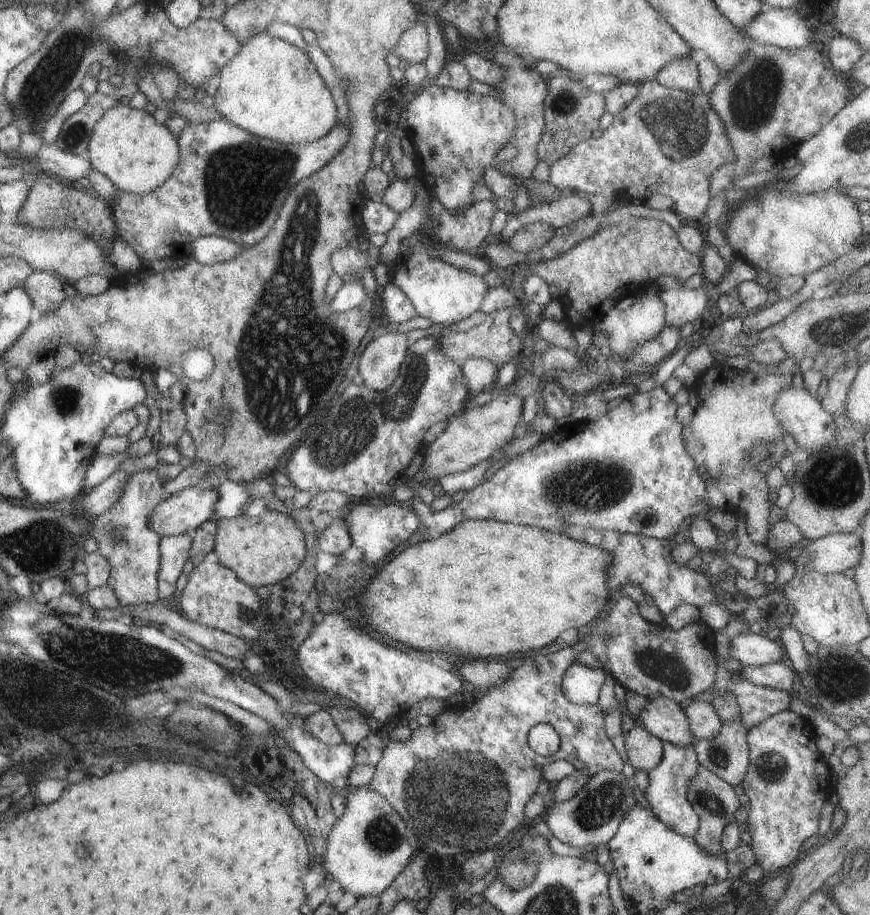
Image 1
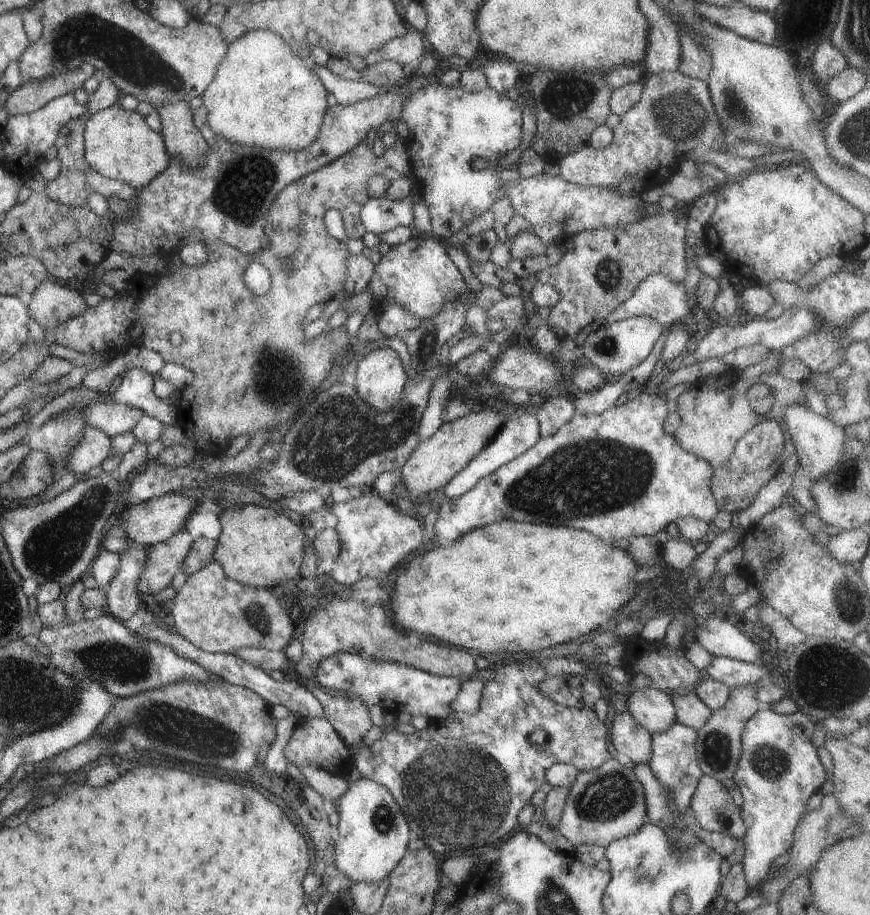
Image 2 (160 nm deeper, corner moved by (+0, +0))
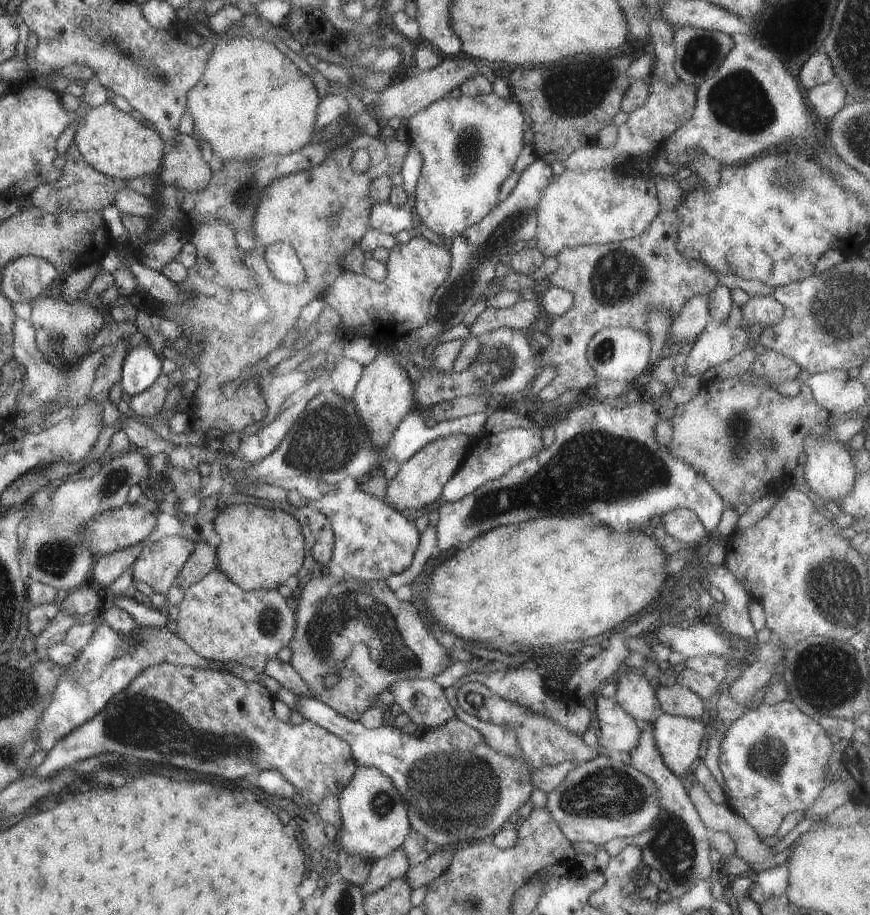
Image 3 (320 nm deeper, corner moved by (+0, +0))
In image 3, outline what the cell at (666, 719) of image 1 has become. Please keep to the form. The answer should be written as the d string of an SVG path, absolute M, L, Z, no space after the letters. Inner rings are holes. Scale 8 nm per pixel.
M630 669L621 673L615 682L615 702L633 717L633 720L642 727L647 721L653 722L655 717L653 711L658 707L657 699L654 698L653 683L640 670Z

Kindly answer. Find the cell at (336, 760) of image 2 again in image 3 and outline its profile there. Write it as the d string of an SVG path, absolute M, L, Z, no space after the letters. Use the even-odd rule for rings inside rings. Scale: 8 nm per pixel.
M171 663L151 665L138 672L95 716L57 740L47 751L43 762L36 766L33 775L44 779L101 752L117 752L126 760L141 758L163 762L185 770L191 768L207 776L219 774L225 780L239 780L253 772L276 770L295 789L299 804L305 800L305 804L311 808L318 806L327 795L337 797L357 766L350 746L314 722L291 725L278 721L271 712L271 702L265 687L257 682L241 680L225 671Z

